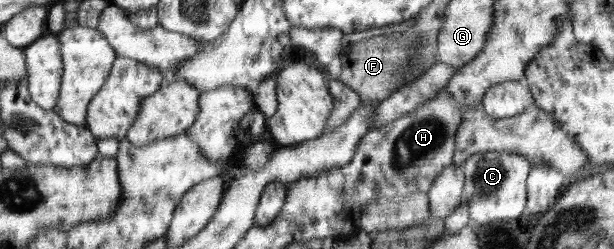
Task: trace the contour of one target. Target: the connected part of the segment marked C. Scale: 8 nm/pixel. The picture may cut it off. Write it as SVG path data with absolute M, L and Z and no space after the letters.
M487 151L470 154L462 163L462 200L468 208L468 220L477 233L480 226L494 221L509 222L517 218L526 203L526 178L531 162L523 155L507 151Z

